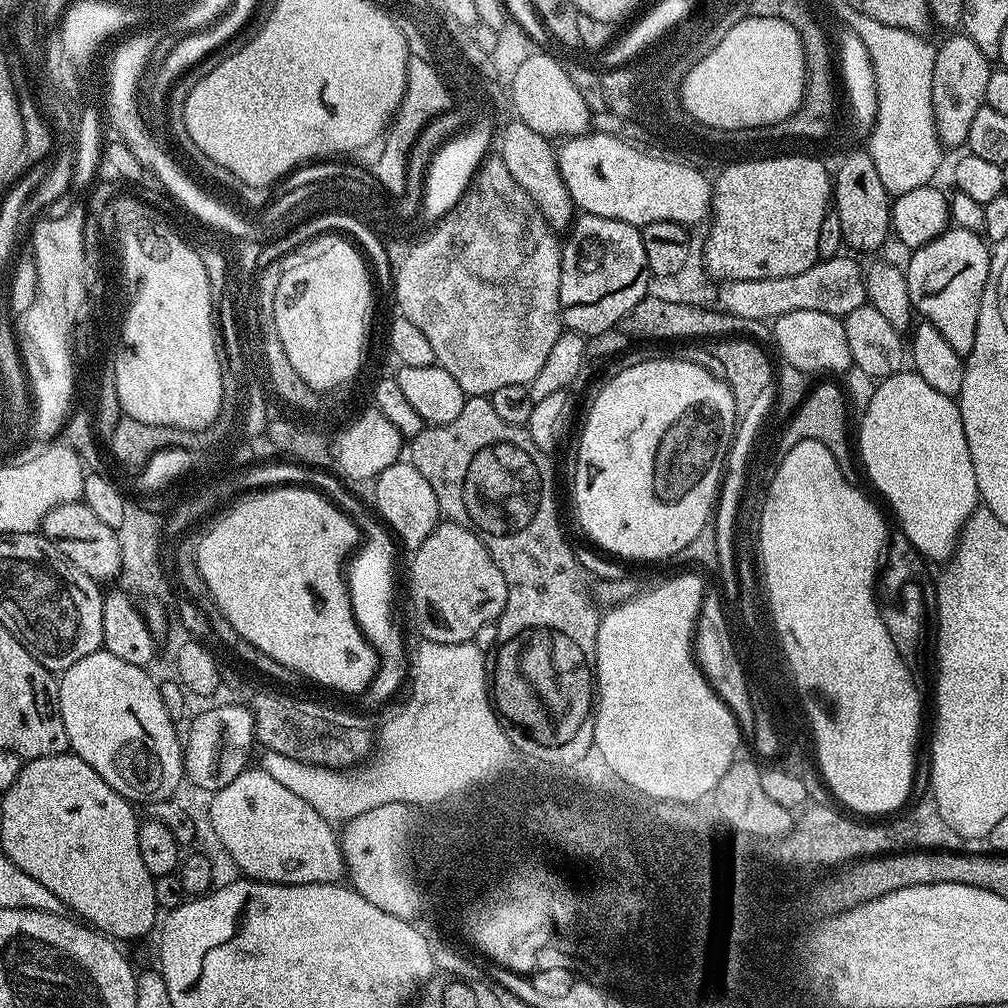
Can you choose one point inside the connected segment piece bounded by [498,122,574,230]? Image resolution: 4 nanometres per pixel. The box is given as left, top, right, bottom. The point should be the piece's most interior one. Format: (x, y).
(531, 157)

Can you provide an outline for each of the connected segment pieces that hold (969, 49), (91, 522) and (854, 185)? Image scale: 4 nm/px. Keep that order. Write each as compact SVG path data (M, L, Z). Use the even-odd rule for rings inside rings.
M949 36L952 37L944 45L936 48L932 101L941 145L949 149L959 149L967 145L974 114L978 114L978 110L985 107L986 82L994 68L993 65L988 65L991 64L990 57L982 54L982 50L978 50L978 46L974 46L974 42L968 36Z
M82 500L59 504L43 520L41 533L56 549L70 558L87 576L97 582L105 582L121 573L121 546L117 529L100 521Z
M867 150L852 152L842 160L835 165L834 211L838 214L838 222L842 222L844 244L852 247L853 253L876 252L887 242L888 236L890 240L893 197L886 186L882 186L874 158Z

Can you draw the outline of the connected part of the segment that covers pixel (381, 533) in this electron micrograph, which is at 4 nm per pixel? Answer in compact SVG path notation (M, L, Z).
M340 484L334 492L338 492L337 496L333 498L336 506L343 509L356 521L362 537L358 551L352 554L346 566L346 579L355 620L363 630L364 636L371 642L372 648L377 652L378 669L370 685L370 693L372 692L376 701L382 702L397 692L403 680L405 683L410 670L404 638L401 632L396 630L392 616L394 608L394 546L396 547L396 542L379 515L371 507L364 508L355 493L344 496L340 492Z

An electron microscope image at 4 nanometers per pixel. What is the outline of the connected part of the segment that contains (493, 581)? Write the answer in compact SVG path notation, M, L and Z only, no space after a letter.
M451 522L437 523L436 529L423 540L419 548L411 553L412 569L408 572L408 588L412 591L412 608L416 611L416 624L420 627L420 632L425 641L433 640L439 644L467 644L475 641L478 630L482 630L482 626L487 624L495 624L499 620L500 615L504 613L506 606L506 578L502 578L502 570L498 570L498 566L494 562L492 555L488 553L488 548L483 544L477 536L474 535L466 526L454 524Z

